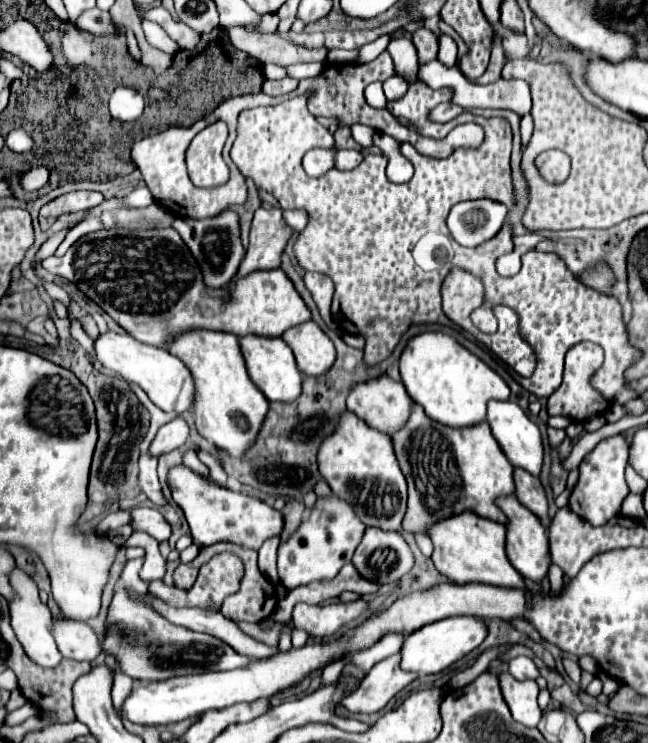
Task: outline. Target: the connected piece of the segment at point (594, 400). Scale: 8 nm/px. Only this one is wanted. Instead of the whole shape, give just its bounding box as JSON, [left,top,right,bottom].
[548,363,610,423]

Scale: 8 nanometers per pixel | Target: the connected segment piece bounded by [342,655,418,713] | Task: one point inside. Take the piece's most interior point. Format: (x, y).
(385, 679)

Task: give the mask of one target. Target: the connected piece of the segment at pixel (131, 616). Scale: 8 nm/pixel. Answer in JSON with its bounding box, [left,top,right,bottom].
[104,557,250,681]

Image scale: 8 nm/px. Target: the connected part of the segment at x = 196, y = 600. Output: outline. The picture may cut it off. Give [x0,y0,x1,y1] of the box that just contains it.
[148,553,242,611]

